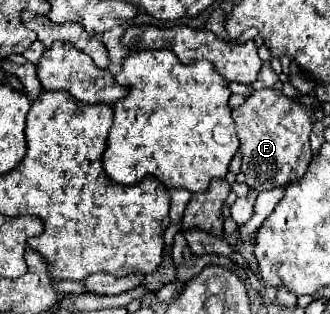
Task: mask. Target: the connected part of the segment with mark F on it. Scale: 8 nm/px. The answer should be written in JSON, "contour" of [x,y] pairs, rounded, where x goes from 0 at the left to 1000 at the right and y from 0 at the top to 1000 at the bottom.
{"contour":[[[812,277],[764,290],[739,334],[703,354],[703,379],[727,443],[733,551],[745,557],[745,589],[758,602],[818,608],[830,596],[861,596],[867,583],[915,570],[945,506],[933,436],[952,398],[952,366],[933,341],[867,309],[848,283]]]}

